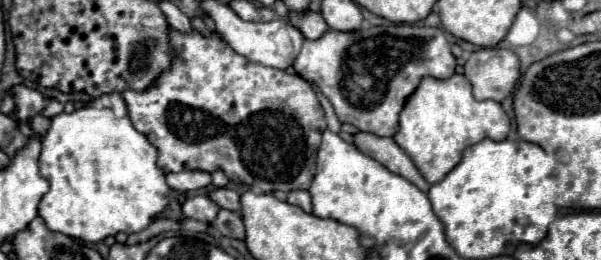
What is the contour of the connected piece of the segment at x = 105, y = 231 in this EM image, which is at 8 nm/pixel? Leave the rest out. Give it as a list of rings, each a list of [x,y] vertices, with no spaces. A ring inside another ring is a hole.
[[[94,106],[78,108],[72,114],[62,112],[52,118],[42,146],[40,174],[50,182],[50,190],[42,196],[38,214],[44,216],[44,222],[54,232],[64,232],[90,244],[118,232],[134,234],[144,230],[170,202],[172,190],[166,184],[166,172],[158,166],[158,150],[132,126],[128,114],[116,118],[110,108]]]

